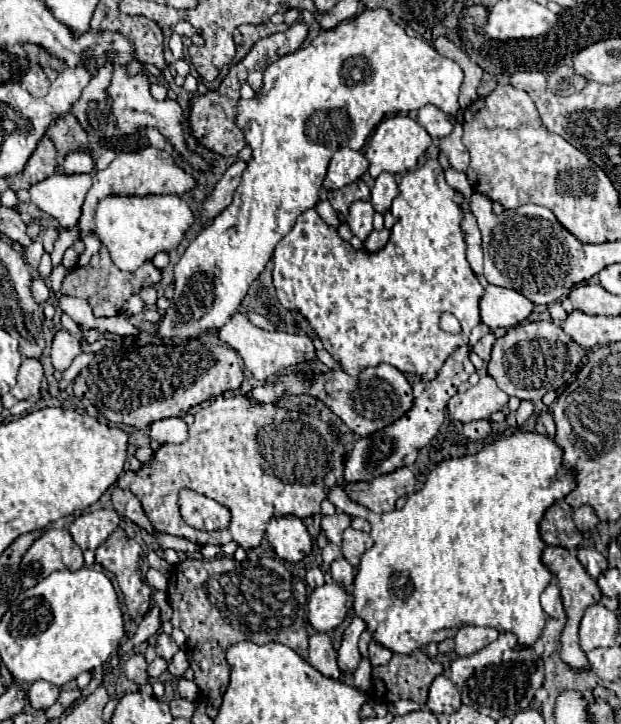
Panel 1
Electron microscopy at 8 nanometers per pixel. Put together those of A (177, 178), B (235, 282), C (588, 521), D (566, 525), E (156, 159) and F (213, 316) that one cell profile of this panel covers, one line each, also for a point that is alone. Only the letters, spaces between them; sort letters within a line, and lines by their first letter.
A E
B F
C
D

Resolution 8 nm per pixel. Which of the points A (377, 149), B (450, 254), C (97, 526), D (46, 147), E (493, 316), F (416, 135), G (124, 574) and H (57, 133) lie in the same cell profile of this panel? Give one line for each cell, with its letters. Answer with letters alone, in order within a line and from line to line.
A F
B
C
D
E
G
H

